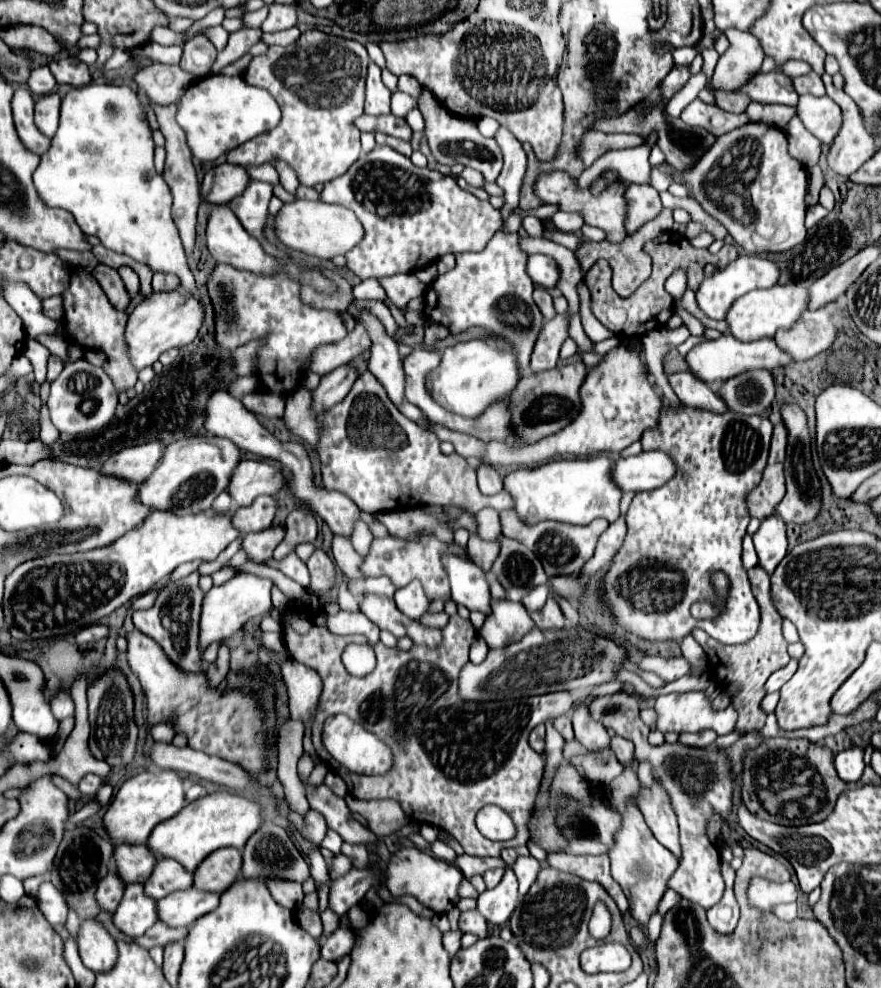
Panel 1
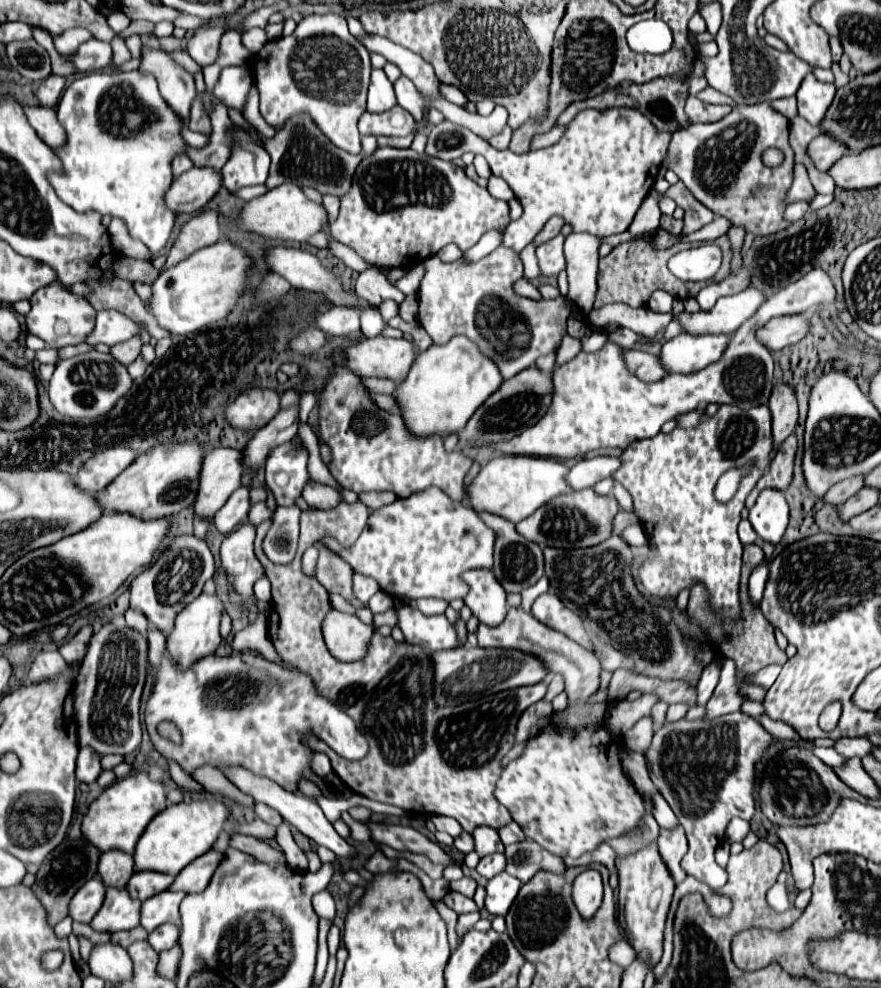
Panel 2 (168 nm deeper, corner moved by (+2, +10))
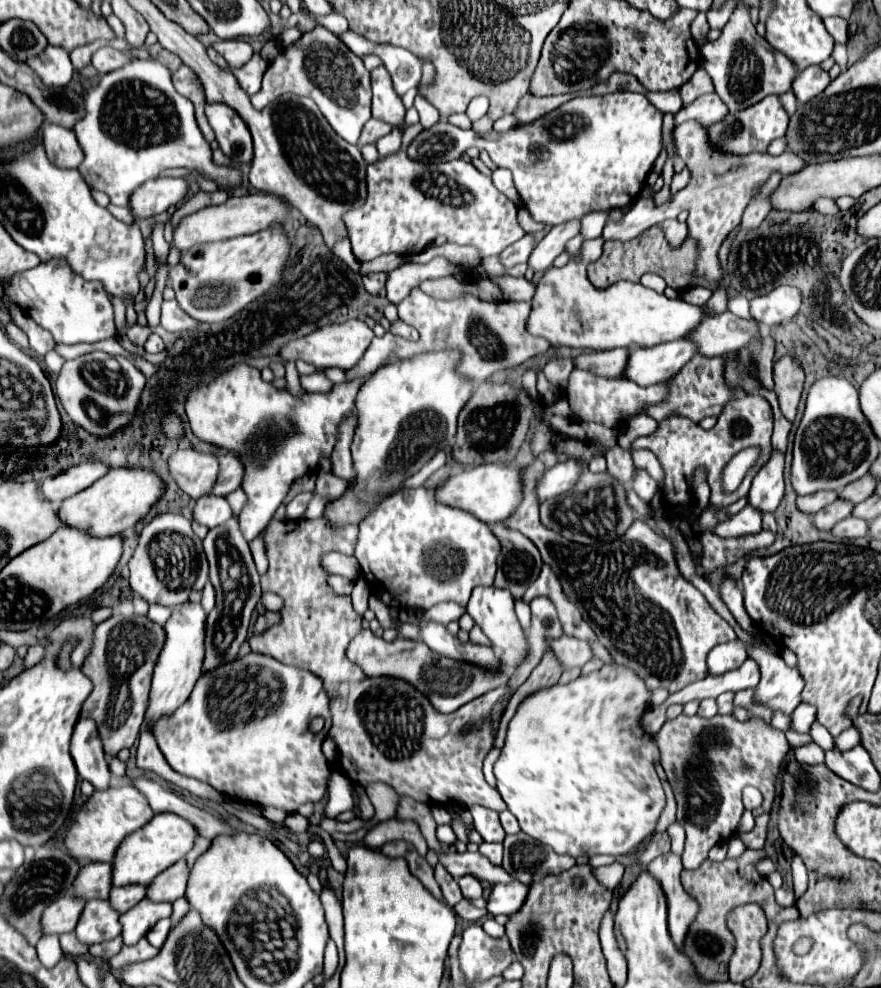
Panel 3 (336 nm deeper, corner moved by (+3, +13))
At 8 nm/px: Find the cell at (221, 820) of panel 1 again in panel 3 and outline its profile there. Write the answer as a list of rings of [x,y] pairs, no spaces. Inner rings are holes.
[[[172,812],[156,814],[144,828],[130,834],[128,840],[122,842],[122,848],[118,850],[118,856],[112,862],[114,886],[150,884],[160,872],[164,872],[166,868],[176,864],[180,858],[184,858],[192,850],[196,838],[198,838],[198,828],[186,818]]]

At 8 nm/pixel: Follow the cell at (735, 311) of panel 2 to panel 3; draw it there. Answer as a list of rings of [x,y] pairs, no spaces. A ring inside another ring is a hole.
[[[604,238],[586,240],[582,246],[582,260],[570,260],[564,268],[550,268],[542,280],[536,284],[536,296],[532,300],[534,312],[530,314],[530,332],[536,336],[546,336],[552,346],[572,346],[572,348],[592,348],[592,350],[612,350],[612,348],[632,348],[634,344],[656,346],[662,342],[672,342],[686,338],[696,330],[710,312],[704,306],[694,306],[682,298],[670,300],[664,294],[656,294],[642,284],[620,280],[612,288],[598,290],[590,284],[587,266],[602,255]]]

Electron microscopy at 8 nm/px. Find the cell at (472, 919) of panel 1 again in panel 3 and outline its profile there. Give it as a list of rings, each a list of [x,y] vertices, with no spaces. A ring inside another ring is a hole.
[[[442,864],[436,866],[436,880],[442,888],[442,894],[444,894],[444,902],[448,906],[456,906],[460,900],[464,900],[462,892],[460,892],[460,886],[456,884],[456,880],[450,876],[450,872],[446,872],[446,868],[442,868]]]

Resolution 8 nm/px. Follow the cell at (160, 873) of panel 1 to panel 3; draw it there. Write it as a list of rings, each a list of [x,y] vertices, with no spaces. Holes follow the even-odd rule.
[[[126,884],[120,888],[112,888],[110,902],[114,904],[114,908],[118,908],[118,912],[126,912],[146,896],[146,890],[148,884]]]

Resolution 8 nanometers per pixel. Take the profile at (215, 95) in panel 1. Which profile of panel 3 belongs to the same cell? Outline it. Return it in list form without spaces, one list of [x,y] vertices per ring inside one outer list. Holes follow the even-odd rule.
[[[222,40],[222,42],[214,44],[214,48],[226,58],[230,70],[242,68],[250,60],[250,56],[254,54],[252,46],[242,40]]]

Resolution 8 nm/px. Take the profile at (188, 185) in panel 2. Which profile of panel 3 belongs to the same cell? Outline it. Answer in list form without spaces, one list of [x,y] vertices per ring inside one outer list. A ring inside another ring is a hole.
[[[158,178],[148,180],[132,196],[132,212],[138,218],[162,214],[178,206],[188,194],[188,184],[184,178]]]

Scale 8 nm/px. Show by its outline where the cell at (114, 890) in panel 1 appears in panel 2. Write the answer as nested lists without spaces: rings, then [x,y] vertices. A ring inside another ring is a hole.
[[[99,879],[87,881],[69,903],[69,917],[79,923],[91,923],[105,899],[105,885]]]

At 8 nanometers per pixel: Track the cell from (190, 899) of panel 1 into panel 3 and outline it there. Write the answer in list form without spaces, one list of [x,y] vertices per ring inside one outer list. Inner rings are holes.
[[[142,900],[134,908],[122,914],[122,938],[124,944],[136,944],[146,932],[162,918],[170,918],[172,904],[170,902],[152,902]]]

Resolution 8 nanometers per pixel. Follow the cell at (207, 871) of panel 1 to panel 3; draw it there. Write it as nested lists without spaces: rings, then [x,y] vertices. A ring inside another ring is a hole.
[[[180,860],[152,880],[150,892],[146,892],[146,896],[154,902],[174,902],[184,896],[188,878],[190,868],[186,866],[186,860]]]

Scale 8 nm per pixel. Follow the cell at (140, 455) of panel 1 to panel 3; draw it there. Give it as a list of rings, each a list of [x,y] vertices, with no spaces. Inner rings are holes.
[[[88,460],[88,462],[76,464],[54,478],[44,478],[40,484],[42,496],[46,496],[50,502],[60,504],[66,498],[74,496],[76,492],[86,490],[90,484],[100,480],[106,472],[108,472],[108,466],[102,460]]]

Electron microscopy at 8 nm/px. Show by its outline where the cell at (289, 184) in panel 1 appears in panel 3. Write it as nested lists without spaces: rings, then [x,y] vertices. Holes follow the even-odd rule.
[[[254,54],[242,68],[232,70],[232,74],[236,76],[242,90],[248,96],[254,96],[260,90],[260,82],[262,82],[262,76],[264,76],[266,68],[268,68],[268,62],[260,54]]]

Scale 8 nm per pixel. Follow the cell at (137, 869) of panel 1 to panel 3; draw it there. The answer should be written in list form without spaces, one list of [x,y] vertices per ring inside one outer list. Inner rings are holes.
[[[90,862],[82,866],[78,880],[74,882],[78,898],[106,900],[112,890],[112,864],[108,862]]]

